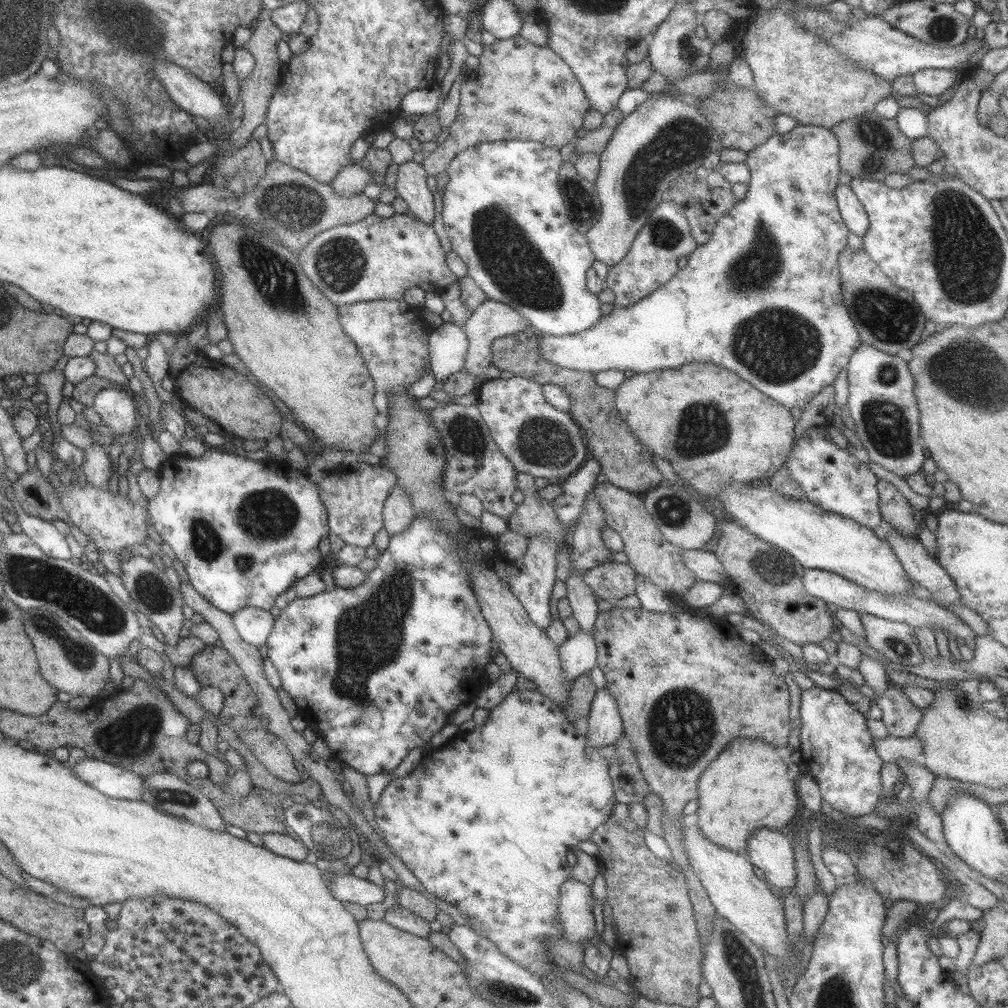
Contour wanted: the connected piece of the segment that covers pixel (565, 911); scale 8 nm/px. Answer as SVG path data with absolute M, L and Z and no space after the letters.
M572 876L563 882L559 887L557 920L564 940L582 944L593 936L596 931L592 908L592 892L587 884Z

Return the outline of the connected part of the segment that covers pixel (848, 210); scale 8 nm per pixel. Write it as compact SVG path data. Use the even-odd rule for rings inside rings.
M837 182L834 196L838 212L840 213L845 227L849 232L857 235L857 237L863 238L869 227L868 217L864 212L863 206L853 195L850 186Z

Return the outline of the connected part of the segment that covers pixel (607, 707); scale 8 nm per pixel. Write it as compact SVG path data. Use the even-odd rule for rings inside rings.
M605 689L596 692L592 698L584 734L590 746L597 750L615 745L623 734L622 721L616 701Z

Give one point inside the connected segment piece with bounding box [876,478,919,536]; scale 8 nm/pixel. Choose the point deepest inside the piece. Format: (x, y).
(894, 508)

